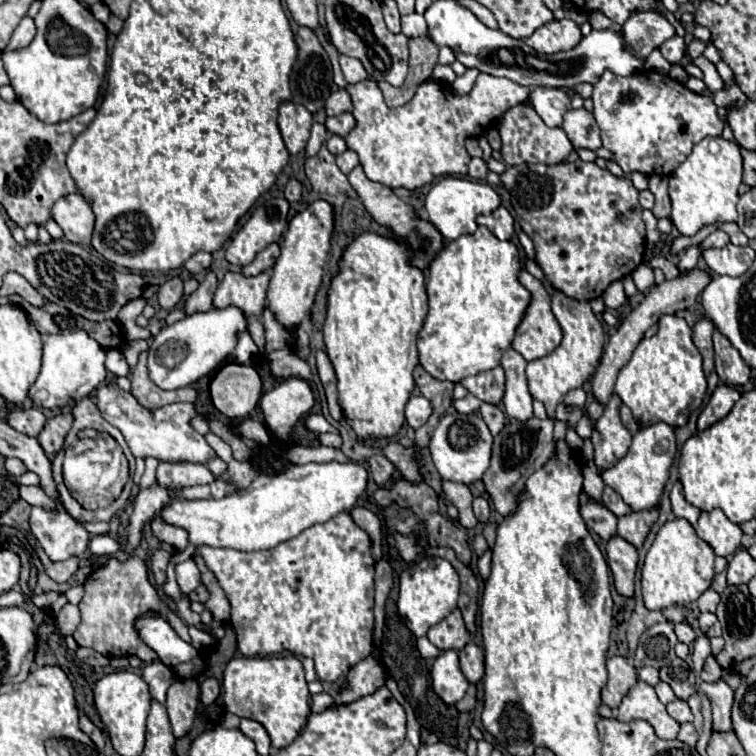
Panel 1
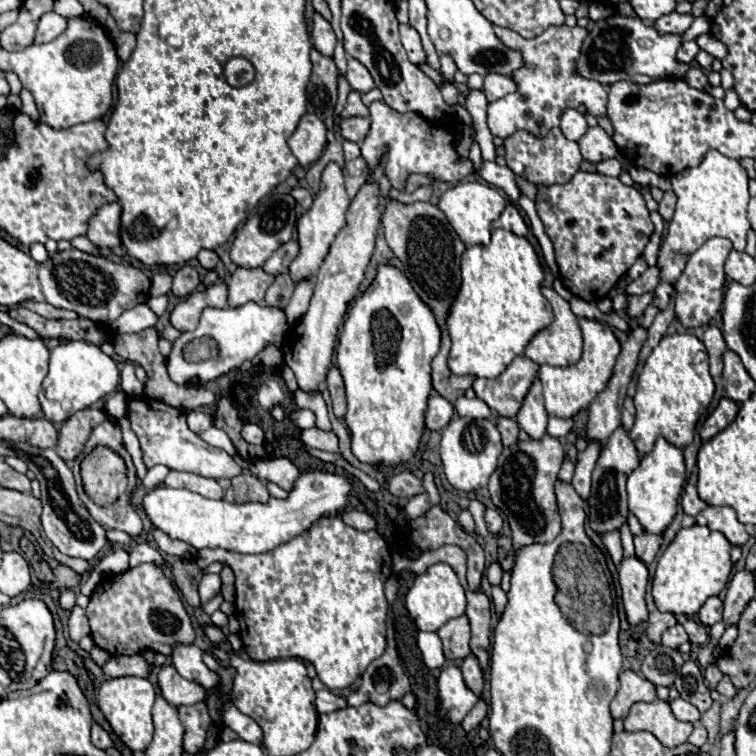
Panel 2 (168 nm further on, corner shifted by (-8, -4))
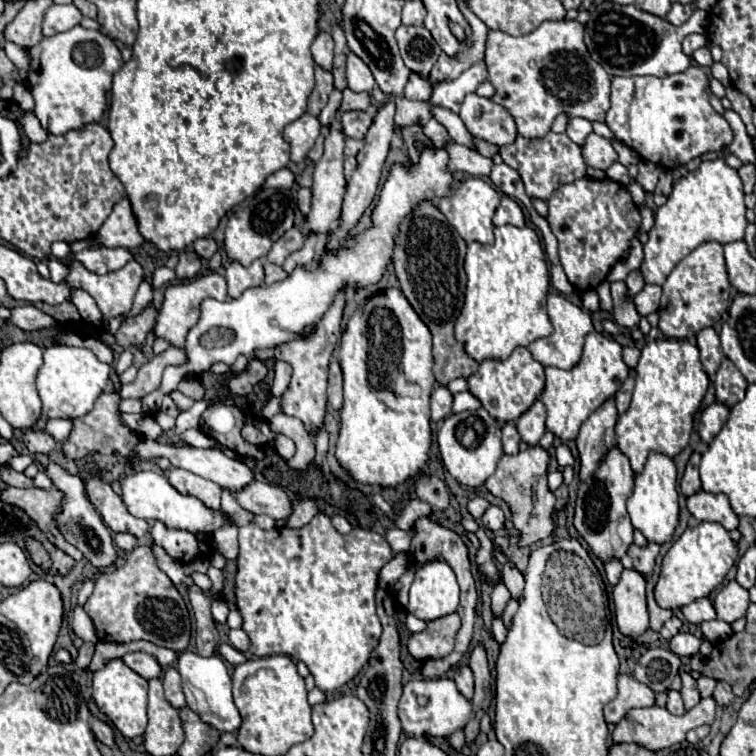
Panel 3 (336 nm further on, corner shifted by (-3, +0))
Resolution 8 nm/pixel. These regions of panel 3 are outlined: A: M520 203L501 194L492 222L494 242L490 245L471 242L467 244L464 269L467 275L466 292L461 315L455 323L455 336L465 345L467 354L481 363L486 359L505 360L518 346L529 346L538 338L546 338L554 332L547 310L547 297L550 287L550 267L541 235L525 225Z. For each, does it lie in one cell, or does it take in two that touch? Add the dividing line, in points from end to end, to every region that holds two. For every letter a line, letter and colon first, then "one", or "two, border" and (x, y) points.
A: two, border (525, 225), (517, 226), (507, 223), (494, 227)

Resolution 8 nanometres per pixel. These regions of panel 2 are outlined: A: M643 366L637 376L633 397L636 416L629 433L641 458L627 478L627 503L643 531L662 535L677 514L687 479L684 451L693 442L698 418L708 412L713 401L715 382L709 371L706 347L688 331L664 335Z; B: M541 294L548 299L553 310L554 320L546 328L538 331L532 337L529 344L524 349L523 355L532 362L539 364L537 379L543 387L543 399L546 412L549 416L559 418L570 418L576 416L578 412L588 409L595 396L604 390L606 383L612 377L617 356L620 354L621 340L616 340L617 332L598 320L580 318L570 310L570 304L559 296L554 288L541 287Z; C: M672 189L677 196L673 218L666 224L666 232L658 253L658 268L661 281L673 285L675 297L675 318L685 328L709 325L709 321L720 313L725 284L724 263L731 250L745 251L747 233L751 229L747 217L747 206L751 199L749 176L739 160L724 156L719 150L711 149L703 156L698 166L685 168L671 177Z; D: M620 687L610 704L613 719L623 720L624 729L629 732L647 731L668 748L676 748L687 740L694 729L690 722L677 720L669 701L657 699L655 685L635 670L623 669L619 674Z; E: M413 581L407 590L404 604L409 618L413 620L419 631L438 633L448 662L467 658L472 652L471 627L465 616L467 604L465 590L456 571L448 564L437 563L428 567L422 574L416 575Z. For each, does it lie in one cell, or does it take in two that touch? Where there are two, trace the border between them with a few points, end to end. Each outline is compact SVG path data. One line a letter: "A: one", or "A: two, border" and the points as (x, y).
A: two, border (684, 450), (665, 437), (659, 436), (654, 441), (650, 450), (641, 455)
B: two, border (577, 318), (582, 336), (582, 351), (578, 359), (564, 366), (546, 363), (539, 365)
C: two, border (733, 248), (731, 242), (726, 237), (719, 235), (709, 237), (687, 258), (674, 284)
D: two, border (656, 699), (636, 701), (629, 708), (623, 720)
E: two, border (464, 615), (449, 619), (436, 631)

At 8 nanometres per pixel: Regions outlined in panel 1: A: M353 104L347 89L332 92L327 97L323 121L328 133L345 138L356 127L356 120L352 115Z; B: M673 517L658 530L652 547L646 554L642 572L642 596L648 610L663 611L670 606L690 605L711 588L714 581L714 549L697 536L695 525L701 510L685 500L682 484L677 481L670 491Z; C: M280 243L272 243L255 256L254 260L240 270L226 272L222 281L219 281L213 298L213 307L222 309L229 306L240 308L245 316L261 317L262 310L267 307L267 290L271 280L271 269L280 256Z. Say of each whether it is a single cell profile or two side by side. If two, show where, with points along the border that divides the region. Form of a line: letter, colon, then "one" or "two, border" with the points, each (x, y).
A: two, border (351, 113), (343, 111), (337, 115), (324, 116)
B: two, border (672, 517), (682, 517), (694, 527)
C: two, border (240, 270), (244, 275), (255, 275), (266, 270), (269, 272)

